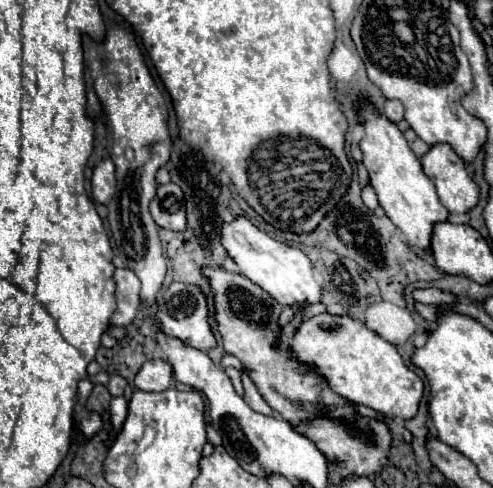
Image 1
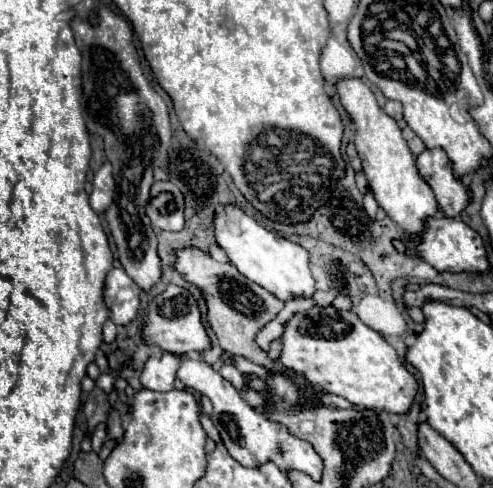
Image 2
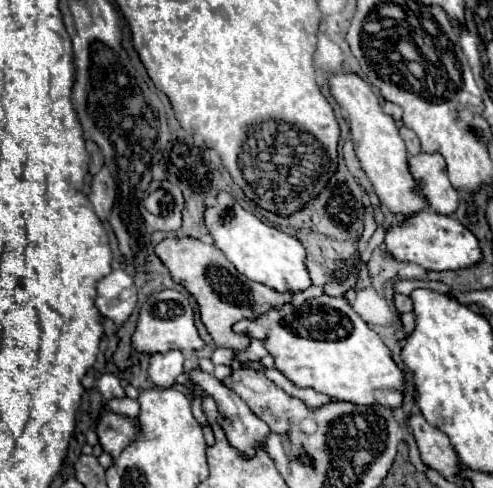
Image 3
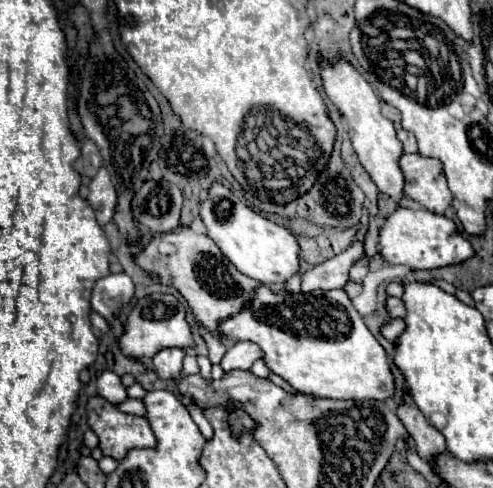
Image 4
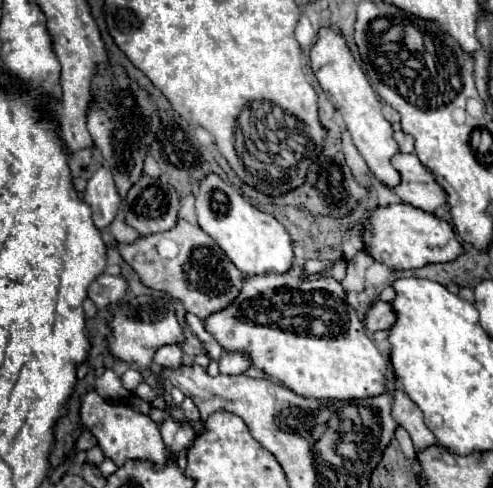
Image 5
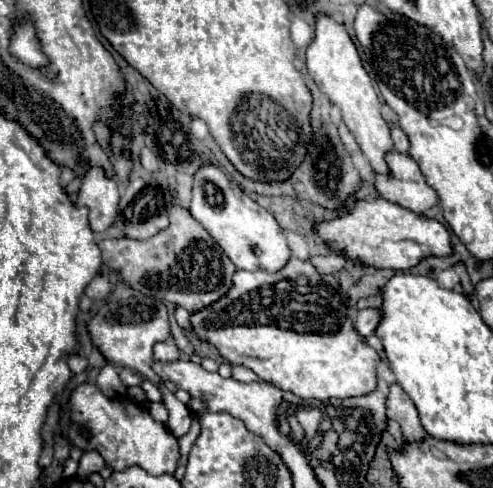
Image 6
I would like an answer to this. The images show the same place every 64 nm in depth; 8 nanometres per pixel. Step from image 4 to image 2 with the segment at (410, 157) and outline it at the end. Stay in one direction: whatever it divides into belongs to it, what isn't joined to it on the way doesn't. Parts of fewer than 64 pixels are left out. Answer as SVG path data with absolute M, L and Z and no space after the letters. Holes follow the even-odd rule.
M424 150L420 156L416 156L416 168L432 188L440 212L450 218L458 216L468 202L468 190L460 180L452 176L450 160L444 150Z

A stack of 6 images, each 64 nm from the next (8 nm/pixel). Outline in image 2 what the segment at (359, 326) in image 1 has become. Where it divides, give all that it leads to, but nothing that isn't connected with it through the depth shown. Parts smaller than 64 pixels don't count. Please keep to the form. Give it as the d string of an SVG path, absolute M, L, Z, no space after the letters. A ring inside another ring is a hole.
M314 306L308 312L298 312L286 322L282 340L282 354L280 364L290 370L296 378L304 380L306 384L330 392L336 396L346 398L348 402L372 410L386 410L390 414L404 414L408 412L412 398L418 390L418 384L414 376L404 368L404 364L398 360L396 350L372 328L368 328L354 312L350 310L338 310L336 306Z

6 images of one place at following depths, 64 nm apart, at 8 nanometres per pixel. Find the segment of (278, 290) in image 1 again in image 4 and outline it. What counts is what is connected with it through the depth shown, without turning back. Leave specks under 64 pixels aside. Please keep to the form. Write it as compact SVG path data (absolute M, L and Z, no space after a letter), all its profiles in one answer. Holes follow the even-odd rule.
M214 182L208 190L208 198L200 202L200 218L206 226L206 234L218 244L224 256L246 276L262 284L284 284L298 268L300 246L290 230L274 224L272 220L256 214L248 208L232 190Z

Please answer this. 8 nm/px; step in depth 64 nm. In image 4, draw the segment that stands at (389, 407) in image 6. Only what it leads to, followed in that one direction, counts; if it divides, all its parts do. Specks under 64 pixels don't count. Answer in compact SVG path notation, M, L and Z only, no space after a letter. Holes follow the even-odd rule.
M404 398L398 404L396 416L400 418L400 422L408 430L408 434L414 438L416 452L418 452L420 458L424 458L426 462L432 462L434 454L446 450L444 436L440 436L440 432L436 432L436 428L432 428L428 424L424 414L408 398Z

